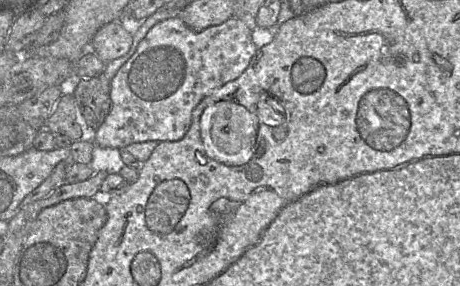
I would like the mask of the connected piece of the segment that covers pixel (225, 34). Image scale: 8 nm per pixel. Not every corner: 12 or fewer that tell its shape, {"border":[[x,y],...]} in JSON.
{"border":[[234,16],[158,22],[111,80],[91,139],[182,139],[257,50]]}

